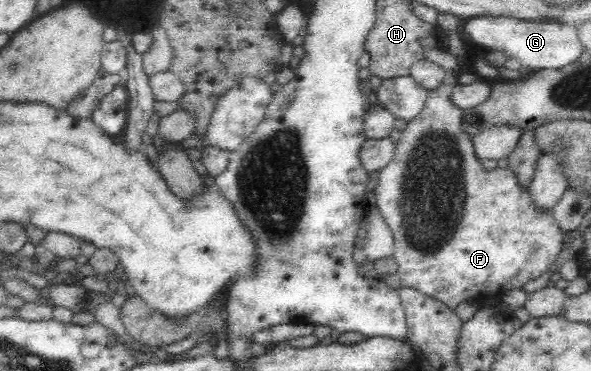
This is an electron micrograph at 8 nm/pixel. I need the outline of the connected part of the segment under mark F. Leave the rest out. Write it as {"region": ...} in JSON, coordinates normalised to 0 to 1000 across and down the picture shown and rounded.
{"region":[[[756,189],[750,221],[736,243],[724,245],[724,261],[716,296],[692,326],[689,345],[679,361],[677,377],[668,391],[662,437],[643,458],[641,488],[635,515],[638,528],[635,553],[640,558],[651,606],[662,617],[662,631],[665,633],[667,682],[663,690],[672,709],[670,736],[679,752],[677,765],[707,782],[712,792],[719,792],[721,801],[750,814],[750,822],[766,838],[782,814],[795,811],[809,822],[829,801],[846,801],[858,782],[882,779],[882,771],[895,760],[895,755],[919,744],[931,728],[939,709],[939,698],[951,677],[949,658],[953,658],[954,631],[939,593],[934,563],[926,561],[926,566],[912,571],[910,561],[902,550],[895,501],[892,507],[882,501],[866,458],[860,453],[821,458],[814,450],[810,429],[804,423],[799,369],[788,361],[780,342],[780,313],[783,313],[785,296],[777,294],[773,283],[766,283],[763,261],[760,261],[763,248],[766,248],[766,232],[775,226],[775,210],[775,194]]]}

